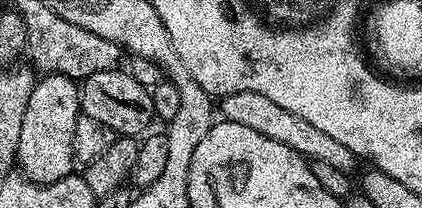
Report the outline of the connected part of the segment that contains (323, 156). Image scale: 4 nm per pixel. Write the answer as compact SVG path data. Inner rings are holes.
M236 91L221 98L220 117L224 121L241 123L243 127L252 127L252 131L260 131L260 135L268 135L268 139L276 139L276 143L284 143L284 147L292 147L292 151L296 151L307 160L329 163L332 167L336 167L336 171L344 171L348 174L355 172L356 158L352 151L348 151L348 147L344 147L344 143L332 139L332 135L319 131L313 123L308 123L308 119L300 119L300 115L292 115L292 111L272 103L272 99L259 95L257 91Z

